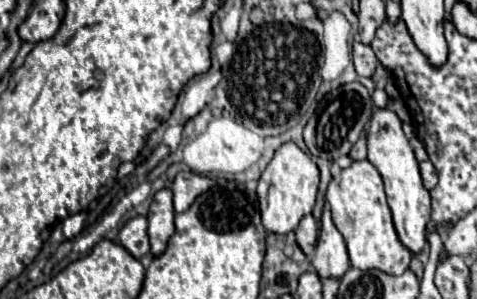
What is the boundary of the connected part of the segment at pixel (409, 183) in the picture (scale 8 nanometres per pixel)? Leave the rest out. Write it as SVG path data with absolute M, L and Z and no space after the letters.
M377 109L371 117L371 127L367 133L367 149L369 163L379 171L385 183L387 203L393 213L393 225L399 235L399 241L411 251L411 255L419 255L427 245L427 223L431 221L431 197L423 187L419 163L413 155L413 147L409 145L399 117L389 109Z

